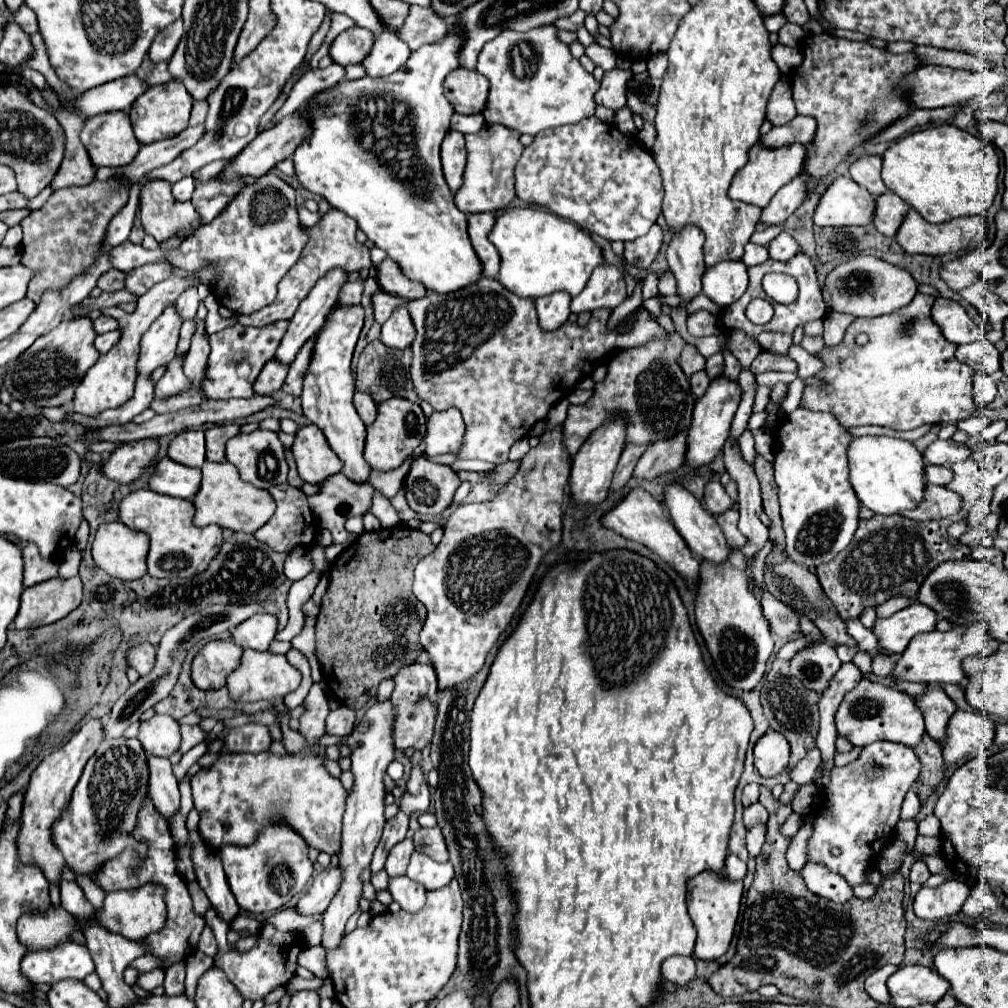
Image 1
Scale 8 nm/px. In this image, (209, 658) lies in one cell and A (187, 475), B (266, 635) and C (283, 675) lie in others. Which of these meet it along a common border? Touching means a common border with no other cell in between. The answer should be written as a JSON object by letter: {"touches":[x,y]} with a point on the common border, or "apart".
{"A":"apart","B":{"touches":[236,643]},"C":{"touches":[236,668]}}

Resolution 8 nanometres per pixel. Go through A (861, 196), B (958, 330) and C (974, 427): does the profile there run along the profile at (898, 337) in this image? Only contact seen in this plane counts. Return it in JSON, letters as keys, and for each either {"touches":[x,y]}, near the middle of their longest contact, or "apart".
{"A":"apart","B":{"touches":[939,327]},"C":{"touches":[966,417]}}

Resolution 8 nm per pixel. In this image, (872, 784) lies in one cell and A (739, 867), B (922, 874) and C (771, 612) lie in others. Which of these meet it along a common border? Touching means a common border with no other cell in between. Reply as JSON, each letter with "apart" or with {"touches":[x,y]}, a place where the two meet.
{"A":"apart","B":"apart","C":"apart"}

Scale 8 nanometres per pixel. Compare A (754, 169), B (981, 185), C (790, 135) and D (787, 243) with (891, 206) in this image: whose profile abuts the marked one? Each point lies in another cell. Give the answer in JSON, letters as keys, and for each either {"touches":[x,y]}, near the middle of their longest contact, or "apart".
{"A":"apart","B":{"touches":[900,198]},"C":"apart","D":"apart"}

